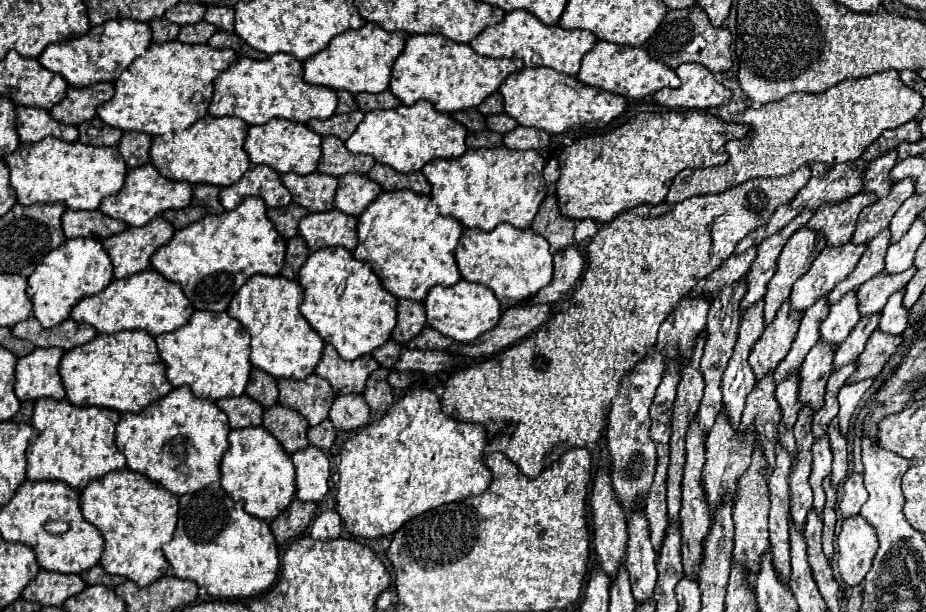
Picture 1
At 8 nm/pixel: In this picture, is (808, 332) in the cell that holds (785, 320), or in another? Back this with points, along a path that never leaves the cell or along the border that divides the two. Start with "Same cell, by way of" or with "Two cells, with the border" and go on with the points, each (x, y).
Two cells, with the border (773, 373), (778, 364), (790, 351), (792, 342), (794, 342), (794, 338), (798, 333), (803, 313)

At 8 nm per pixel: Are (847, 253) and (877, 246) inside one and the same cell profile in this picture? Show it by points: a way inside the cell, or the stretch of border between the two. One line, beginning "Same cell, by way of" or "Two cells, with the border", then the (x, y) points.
Two cells, with the border (827, 295), (838, 282), (844, 280), (858, 265), (862, 254), (866, 251), (867, 244)

